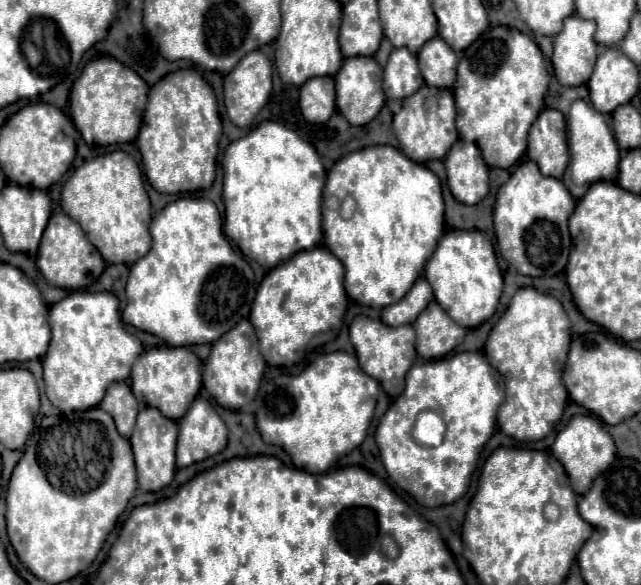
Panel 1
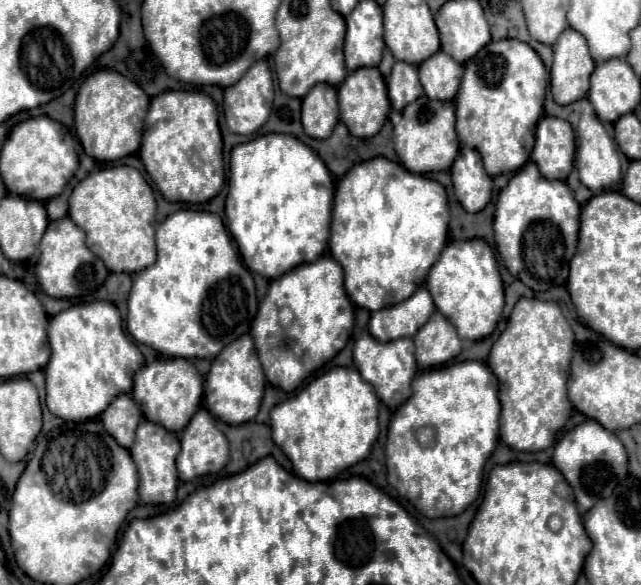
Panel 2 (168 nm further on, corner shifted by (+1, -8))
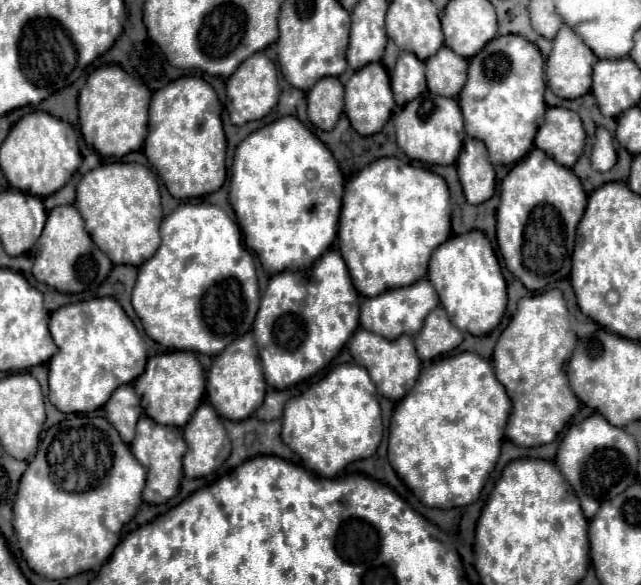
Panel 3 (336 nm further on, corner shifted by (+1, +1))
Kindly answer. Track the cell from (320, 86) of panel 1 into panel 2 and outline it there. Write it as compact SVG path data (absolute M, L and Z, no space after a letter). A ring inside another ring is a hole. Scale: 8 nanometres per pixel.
M315 85L311 93L303 99L301 123L309 137L327 139L333 127L339 121L337 107L337 87L333 85Z

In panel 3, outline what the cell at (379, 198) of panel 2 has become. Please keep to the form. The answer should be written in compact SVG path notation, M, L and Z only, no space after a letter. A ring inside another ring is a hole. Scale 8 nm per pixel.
M379 158L347 180L339 216L337 242L339 252L349 268L351 280L359 294L377 296L389 288L411 286L415 280L425 278L431 252L449 236L451 236L449 188L439 174L397 158Z

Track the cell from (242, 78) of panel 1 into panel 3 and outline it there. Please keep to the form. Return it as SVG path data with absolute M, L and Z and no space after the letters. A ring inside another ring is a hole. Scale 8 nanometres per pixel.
M257 52L249 56L235 74L227 80L227 112L233 124L245 124L251 120L261 120L267 116L279 100L279 86L277 86L277 68L275 64L263 54Z

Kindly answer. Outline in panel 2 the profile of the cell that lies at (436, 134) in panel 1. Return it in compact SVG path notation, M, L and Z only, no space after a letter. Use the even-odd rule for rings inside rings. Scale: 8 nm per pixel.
M419 97L415 103L403 109L403 119L393 131L395 151L401 163L413 173L437 173L447 171L459 151L459 139L455 131L455 107L447 101L433 101Z

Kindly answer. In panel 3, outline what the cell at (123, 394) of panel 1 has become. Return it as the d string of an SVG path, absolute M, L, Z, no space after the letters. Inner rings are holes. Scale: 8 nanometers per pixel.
M129 384L119 386L111 394L109 402L105 404L105 412L107 412L107 420L119 432L121 440L125 444L131 444L131 440L135 438L135 424L137 424L139 416L143 414L139 396L135 394L133 386L129 386Z

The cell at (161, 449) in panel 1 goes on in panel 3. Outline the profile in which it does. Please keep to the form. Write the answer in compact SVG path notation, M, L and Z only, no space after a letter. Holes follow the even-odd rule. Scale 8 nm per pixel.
M141 416L137 424L137 436L131 444L131 450L135 458L141 462L141 466L147 470L147 482L143 490L143 500L147 504L163 504L169 498L173 498L179 490L179 482L183 476L181 460L183 460L183 432L175 426L163 426L151 420L149 416Z

